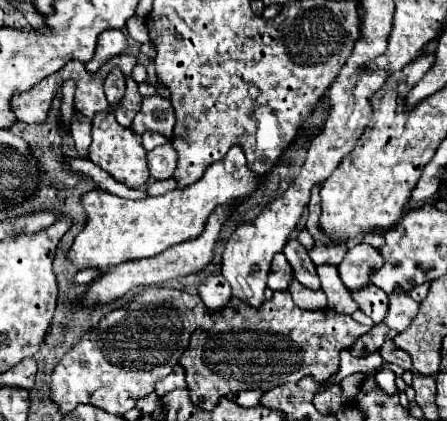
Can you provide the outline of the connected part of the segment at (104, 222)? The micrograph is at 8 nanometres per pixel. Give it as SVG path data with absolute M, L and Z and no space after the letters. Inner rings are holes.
M232 147L226 157L228 159L222 159L210 165L206 173L202 175L202 179L198 179L194 185L186 189L174 189L172 193L166 193L160 197L130 201L130 199L116 197L112 193L106 193L102 189L92 189L84 193L82 207L86 211L86 223L84 223L84 229L76 235L66 259L76 269L92 267L92 269L106 271L106 267L112 267L124 261L154 257L176 243L182 243L186 239L200 235L208 215L214 211L216 205L242 201L252 191L256 191L264 181L264 175L254 175L246 167L246 157L240 147Z

